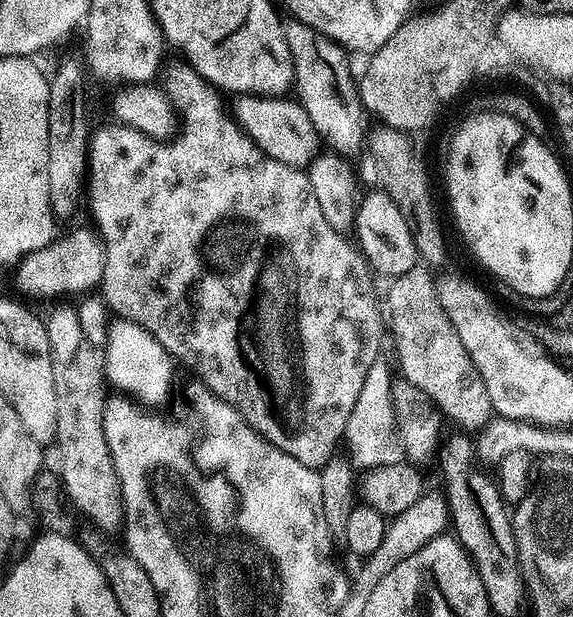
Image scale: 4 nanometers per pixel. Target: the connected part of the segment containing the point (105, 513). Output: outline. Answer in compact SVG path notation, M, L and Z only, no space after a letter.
M58 309L55 311L54 314L51 315L51 317L48 317L48 320L46 321L46 330L48 331L48 343L50 344L50 358L52 359L52 383L56 383L56 431L54 432L54 436L56 438L56 446L58 445L58 453L60 456L62 456L62 469L60 468L60 482L64 488L65 494L68 496L69 502L71 501L84 513L87 513L88 516L91 517L93 524L95 526L98 526L101 530L104 531L111 531L110 529L118 529L121 530L124 525L124 507L122 506L122 492L120 491L120 479L116 475L116 467L112 463L112 455L108 451L108 439L104 439L104 407L106 406L106 398L108 396L108 390L105 389L105 385L108 385L108 378L106 374L106 358L103 356L101 352L98 353L96 350L93 349L92 346L89 345L88 342L86 342L86 333L84 330L82 330L82 321L80 318L78 318L78 313L74 309Z

